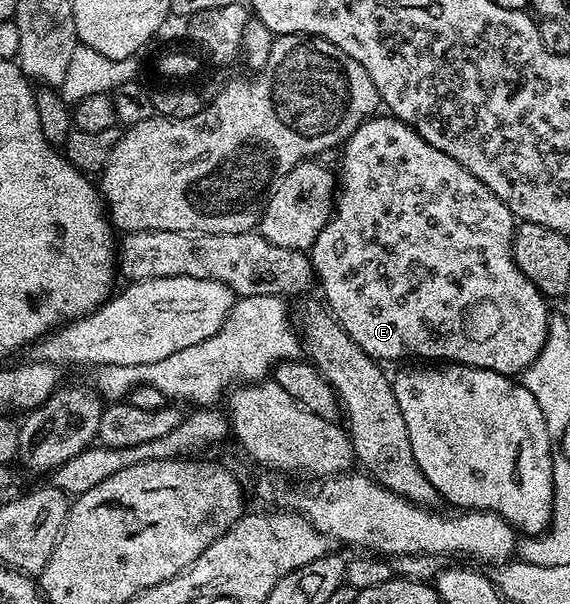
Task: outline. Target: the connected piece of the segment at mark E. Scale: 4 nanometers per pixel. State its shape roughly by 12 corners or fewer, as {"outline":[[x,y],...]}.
{"outline":[[411,125],[341,146],[308,250],[379,362],[521,375],[516,218]]}

